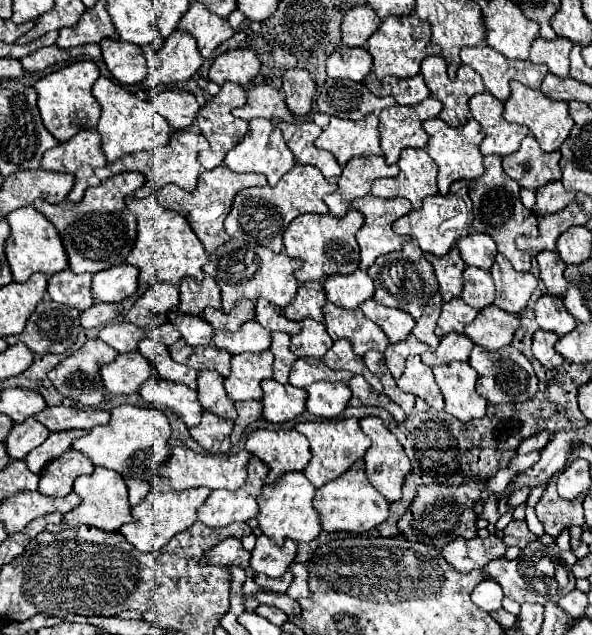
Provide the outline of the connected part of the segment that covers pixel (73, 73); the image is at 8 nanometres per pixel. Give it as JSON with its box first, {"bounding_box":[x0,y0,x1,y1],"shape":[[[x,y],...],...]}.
{"bounding_box":[33,60,101,142],"shape":[[[79,60],[79,62],[73,62],[61,70],[57,70],[57,72],[43,76],[41,80],[37,80],[33,84],[33,88],[39,96],[37,106],[39,106],[43,124],[59,142],[69,140],[71,136],[75,136],[83,128],[95,128],[97,126],[101,108],[95,102],[95,96],[91,94],[91,88],[93,88],[97,78],[99,78],[97,64],[91,60]]]}

